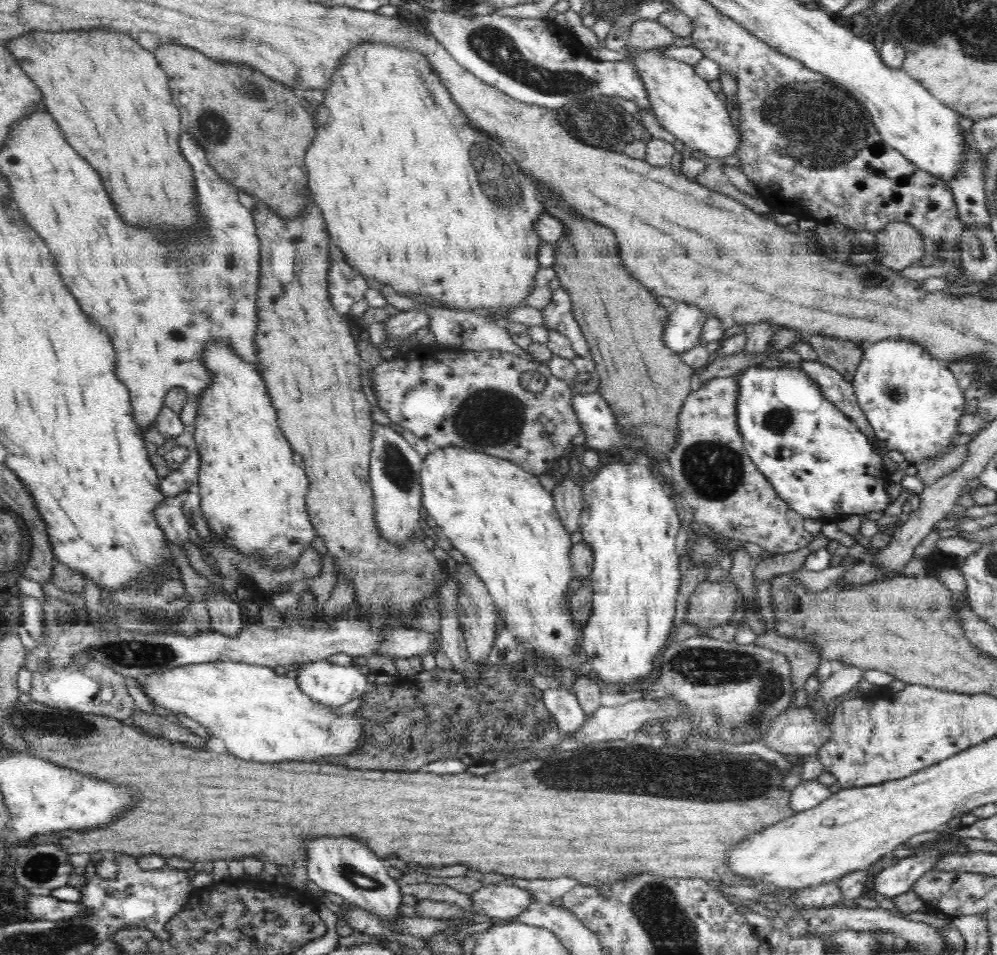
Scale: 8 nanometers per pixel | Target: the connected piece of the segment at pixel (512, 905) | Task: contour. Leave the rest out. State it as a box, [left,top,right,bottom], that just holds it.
[469,884,534,921]

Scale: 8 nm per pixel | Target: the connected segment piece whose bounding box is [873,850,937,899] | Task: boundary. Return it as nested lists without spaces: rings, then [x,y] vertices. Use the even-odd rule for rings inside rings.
[[[936,850],[921,851],[882,869],[874,880],[873,891],[877,893],[879,899],[894,899],[910,891],[914,884],[930,871],[929,868],[934,866],[936,854]]]

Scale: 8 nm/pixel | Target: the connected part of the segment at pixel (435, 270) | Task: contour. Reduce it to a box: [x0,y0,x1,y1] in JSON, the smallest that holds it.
[306,41,545,326]

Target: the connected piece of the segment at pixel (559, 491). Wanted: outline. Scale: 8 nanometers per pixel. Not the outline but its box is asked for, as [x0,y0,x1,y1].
[552,472,583,534]

